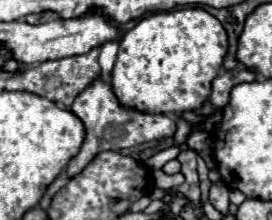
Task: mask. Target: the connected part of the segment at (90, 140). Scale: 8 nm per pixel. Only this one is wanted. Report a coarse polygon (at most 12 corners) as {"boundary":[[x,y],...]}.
{"boundary":[[95,78],[73,102],[85,142],[73,178],[97,152],[175,134],[175,120],[121,106]]}

